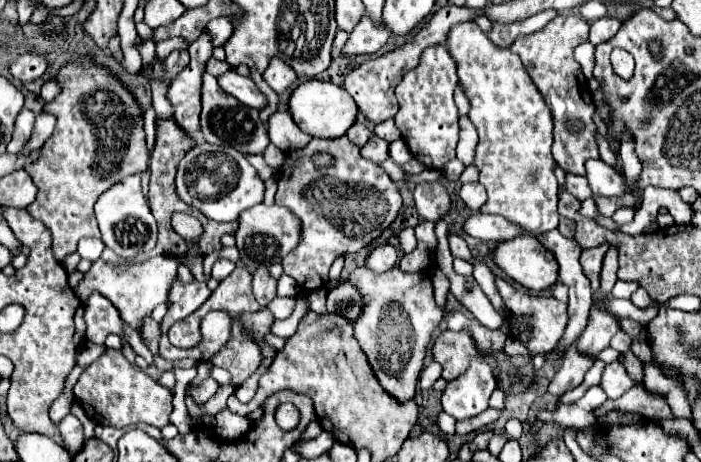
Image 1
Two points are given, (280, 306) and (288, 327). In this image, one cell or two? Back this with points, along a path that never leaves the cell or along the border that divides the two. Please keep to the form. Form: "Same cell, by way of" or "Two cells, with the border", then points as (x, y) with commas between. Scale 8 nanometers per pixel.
Two cells, with the border (275, 320), (284, 320), (290, 317), (290, 315), (293, 315), (295, 306), (299, 303), (299, 301)

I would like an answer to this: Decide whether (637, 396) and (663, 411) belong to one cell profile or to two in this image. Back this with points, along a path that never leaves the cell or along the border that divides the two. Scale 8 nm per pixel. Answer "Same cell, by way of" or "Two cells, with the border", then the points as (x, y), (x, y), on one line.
Same cell, by way of (651, 404)

